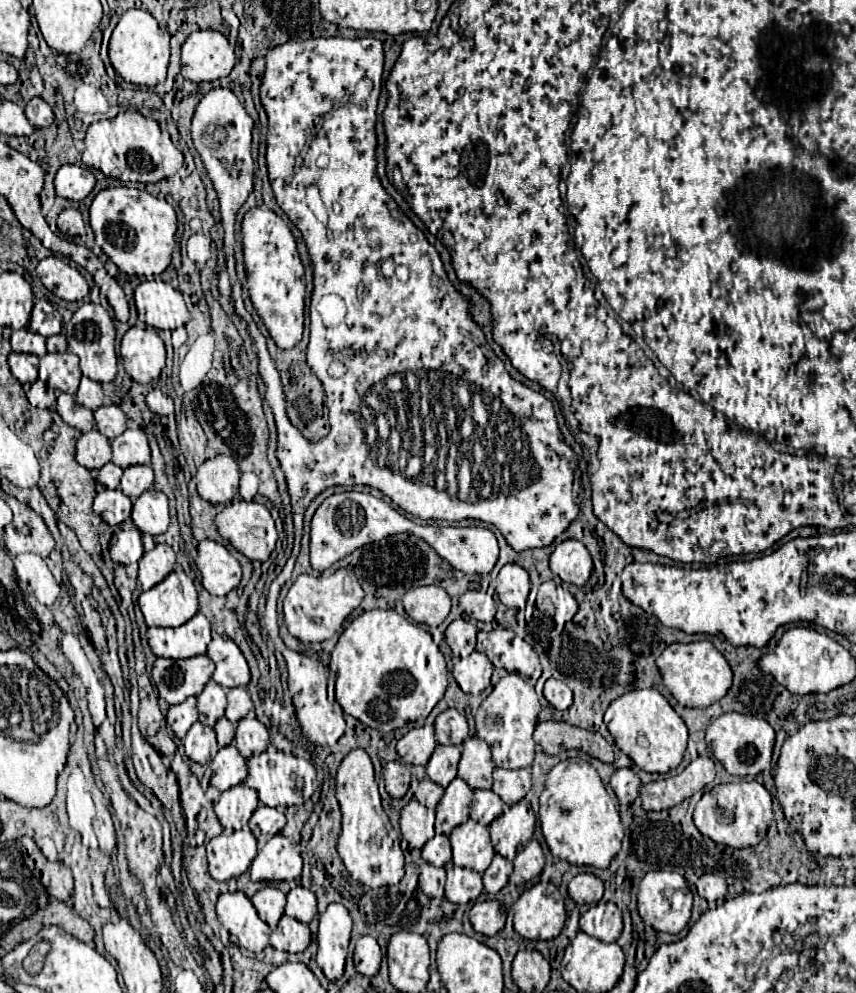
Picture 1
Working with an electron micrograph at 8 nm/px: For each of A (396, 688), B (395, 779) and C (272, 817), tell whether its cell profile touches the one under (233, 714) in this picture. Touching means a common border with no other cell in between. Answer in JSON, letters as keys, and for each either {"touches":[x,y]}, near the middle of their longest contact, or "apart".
{"A":"apart","B":"apart","C":"apart"}

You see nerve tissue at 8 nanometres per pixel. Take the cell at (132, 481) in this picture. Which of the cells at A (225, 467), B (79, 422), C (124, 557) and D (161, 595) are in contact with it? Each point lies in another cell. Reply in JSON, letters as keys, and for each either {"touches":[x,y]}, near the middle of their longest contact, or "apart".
{"A":"apart","B":"apart","C":"apart","D":"apart"}

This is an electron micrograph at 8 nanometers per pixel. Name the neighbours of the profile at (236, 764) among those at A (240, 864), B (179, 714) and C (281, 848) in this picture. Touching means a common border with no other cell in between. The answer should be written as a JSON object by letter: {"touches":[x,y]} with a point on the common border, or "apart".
{"A":"apart","B":"apart","C":"apart"}

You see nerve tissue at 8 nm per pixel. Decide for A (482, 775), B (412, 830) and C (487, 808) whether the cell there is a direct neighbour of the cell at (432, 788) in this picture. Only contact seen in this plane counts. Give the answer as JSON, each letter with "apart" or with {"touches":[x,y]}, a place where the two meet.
{"A":"apart","B":{"touches":[422,803]},"C":"apart"}

